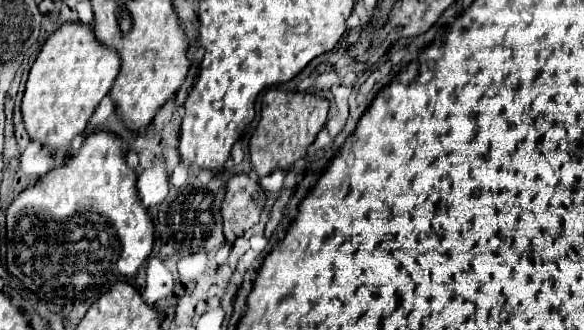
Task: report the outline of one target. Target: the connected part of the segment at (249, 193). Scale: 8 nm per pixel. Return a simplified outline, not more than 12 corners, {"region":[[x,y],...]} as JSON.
{"region":[[247,175],[225,183],[223,235],[233,243],[251,229],[267,195]]}

